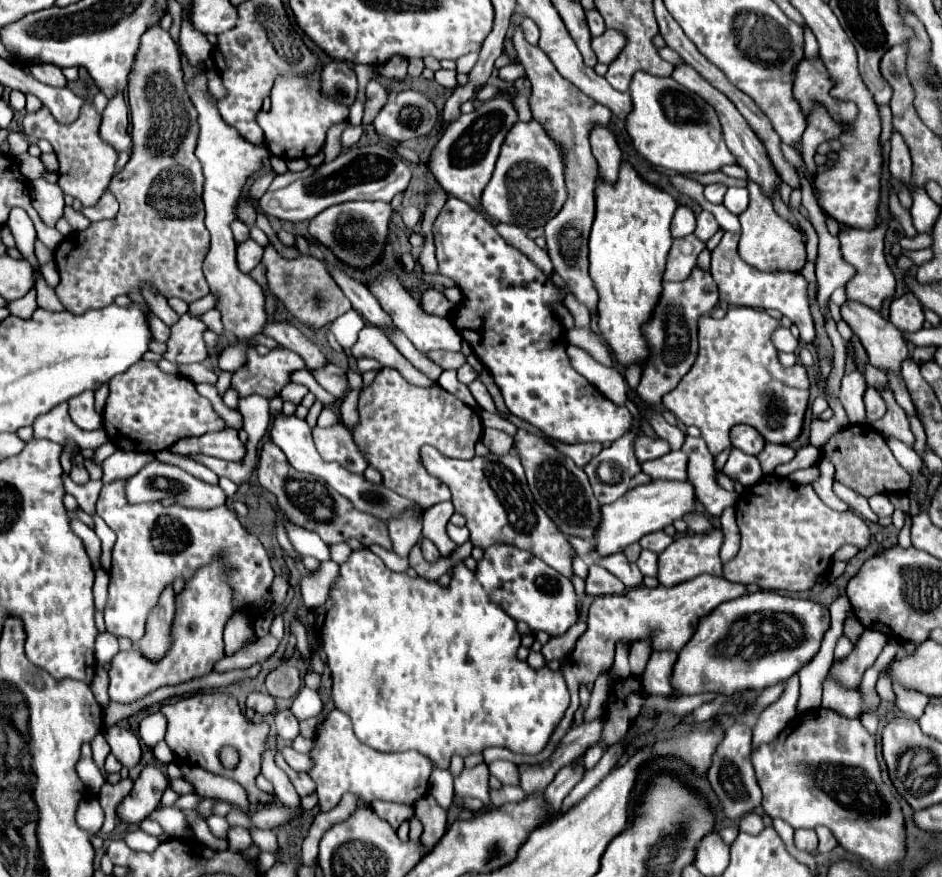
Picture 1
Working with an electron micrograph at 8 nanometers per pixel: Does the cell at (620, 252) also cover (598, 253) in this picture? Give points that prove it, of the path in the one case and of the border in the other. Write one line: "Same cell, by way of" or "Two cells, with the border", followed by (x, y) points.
Same cell, by way of (609, 255)

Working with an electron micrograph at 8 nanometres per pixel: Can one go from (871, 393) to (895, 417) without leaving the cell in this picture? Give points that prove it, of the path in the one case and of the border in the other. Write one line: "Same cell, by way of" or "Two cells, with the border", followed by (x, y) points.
Two cells, with the border (870, 425), (873, 421), (876, 421), (877, 419), (884, 417), (884, 414), (886, 413), (886, 403), (883, 399), (883, 396), (881, 395), (880, 390)

